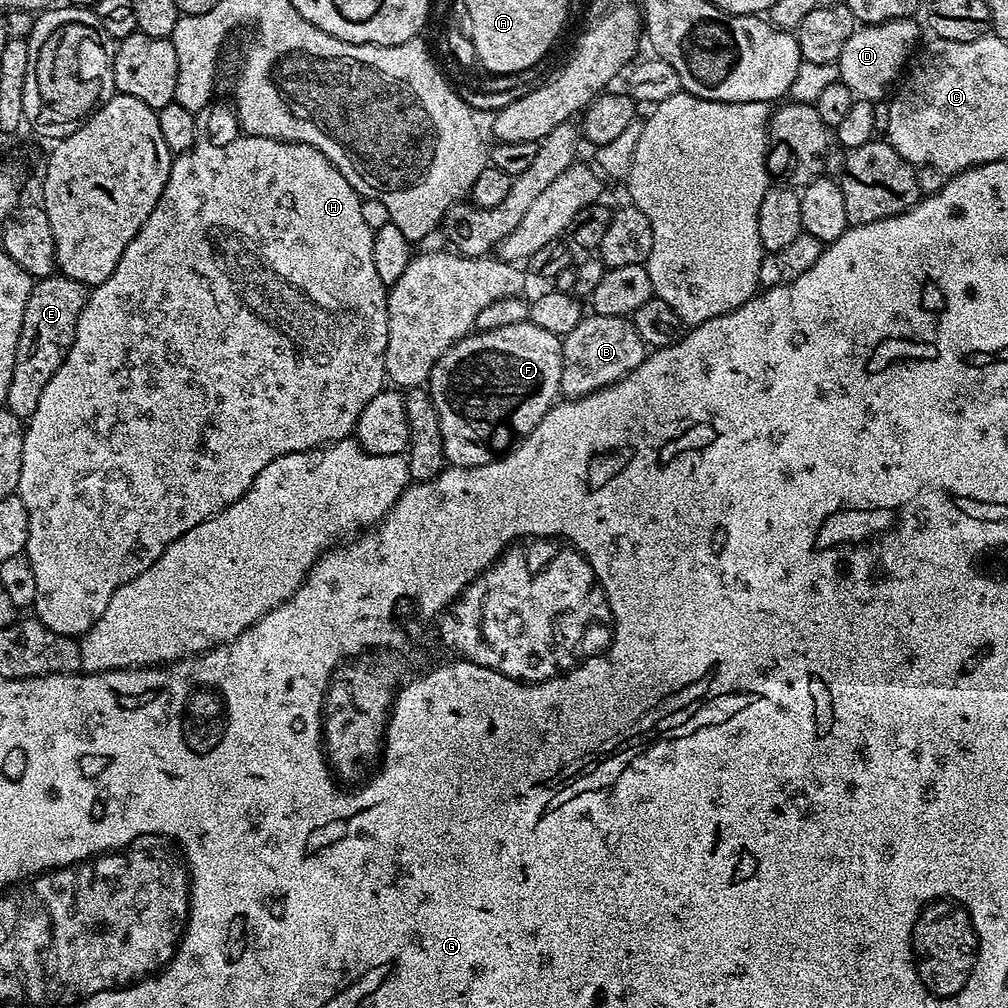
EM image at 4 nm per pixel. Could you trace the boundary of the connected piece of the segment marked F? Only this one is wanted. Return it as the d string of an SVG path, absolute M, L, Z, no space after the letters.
M529 319L498 330L473 331L463 336L438 358L428 375L427 389L440 415L444 459L457 468L482 466L497 459L517 443L518 438L529 436L560 396L562 378L563 339L536 326Z

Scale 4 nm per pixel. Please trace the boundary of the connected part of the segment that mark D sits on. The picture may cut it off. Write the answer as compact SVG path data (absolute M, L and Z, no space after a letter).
M913 17L892 19L884 23L861 25L852 32L836 65L840 74L839 81L846 85L855 97L878 101L887 95L885 92L889 87L890 90L895 85L894 80L899 79L909 63L912 50L920 36L920 28L914 21Z

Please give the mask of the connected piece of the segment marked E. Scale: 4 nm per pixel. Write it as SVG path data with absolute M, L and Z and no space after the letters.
M63 274L46 276L33 283L16 347L16 361L8 391L7 411L21 418L34 414L38 406L38 398L42 398L42 390L46 390L46 382L50 382L58 366L62 366L74 342L78 314L82 314L89 295L89 289L85 285L74 282L74 278Z

